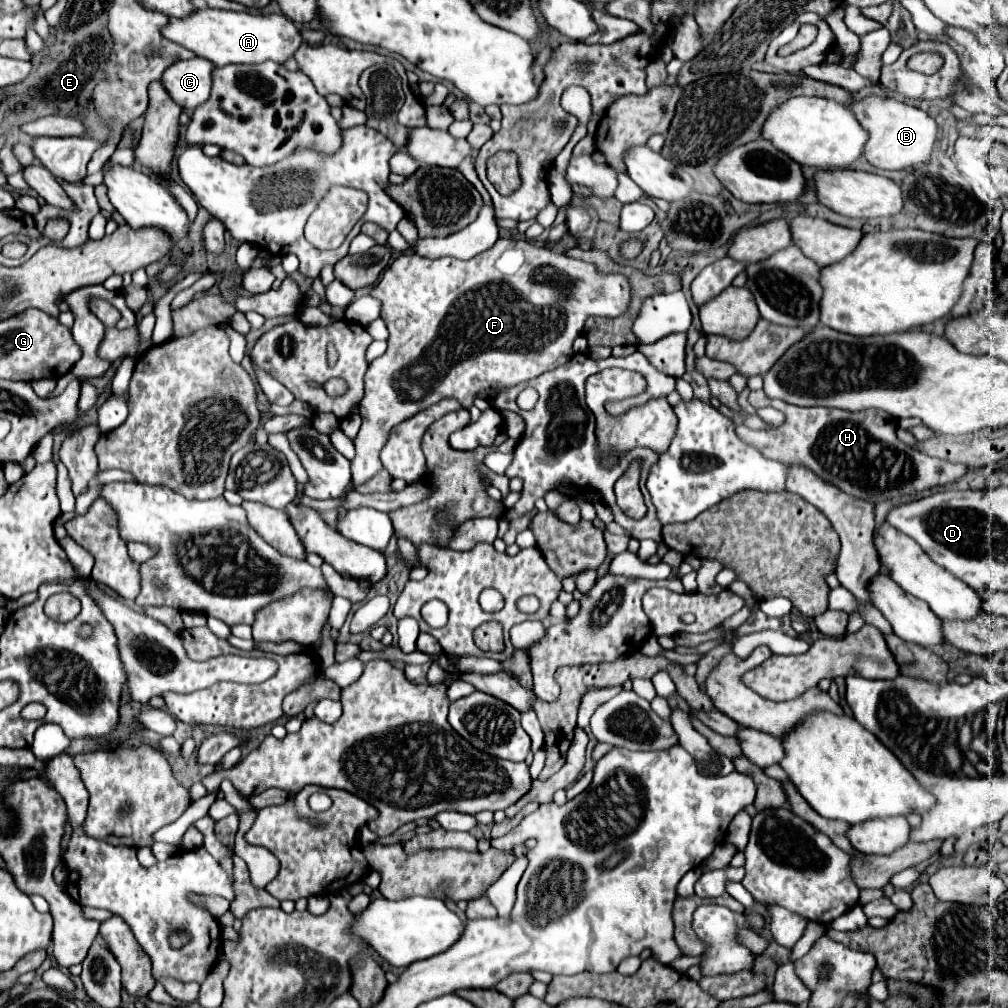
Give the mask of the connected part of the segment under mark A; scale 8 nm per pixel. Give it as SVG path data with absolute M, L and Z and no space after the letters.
M198 8L188 18L170 18L168 26L164 26L164 38L192 50L196 56L210 60L214 66L260 64L264 60L284 64L284 60L294 56L294 52L302 44L296 24L284 14L254 16L248 12L216 8Z

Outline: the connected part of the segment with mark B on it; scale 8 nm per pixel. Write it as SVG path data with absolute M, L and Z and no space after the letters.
M866 96L848 104L848 108L864 126L864 130L868 130L868 142L864 146L862 156L872 166L884 170L908 170L930 158L936 144L938 128L936 122L924 110L882 96Z

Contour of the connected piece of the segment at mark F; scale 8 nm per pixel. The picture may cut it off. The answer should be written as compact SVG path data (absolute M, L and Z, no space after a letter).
M500 238L490 250L468 262L458 258L428 260L408 252L392 262L370 294L382 302L382 320L388 328L388 350L370 362L364 376L364 398L359 404L362 425L354 438L354 486L364 484L382 468L378 454L390 428L404 418L426 410L442 398L456 398L464 408L470 408L478 396L494 398L504 386L528 382L568 362L574 356L568 354L568 346L582 334L588 316L614 318L626 312L630 282L620 274L598 274L592 264L568 258L564 252L540 248L526 240Z

